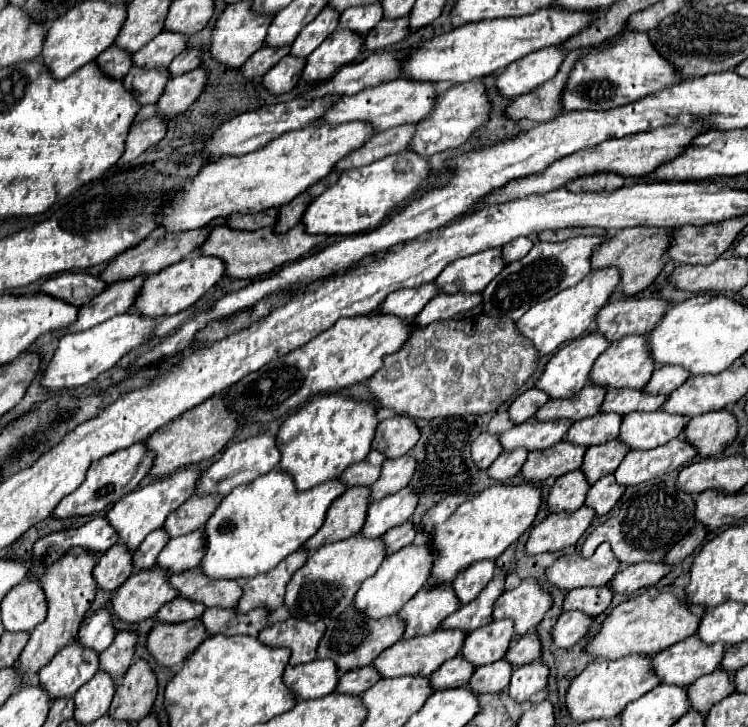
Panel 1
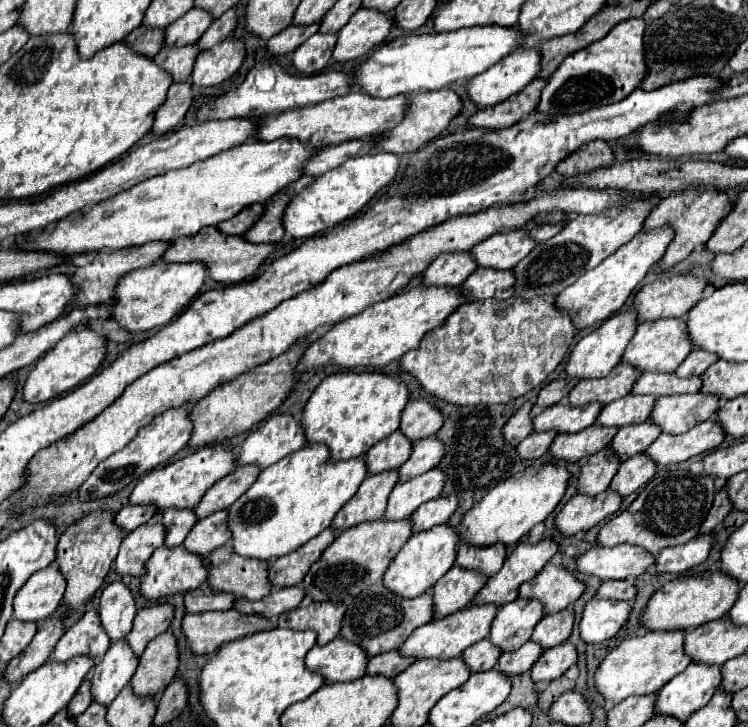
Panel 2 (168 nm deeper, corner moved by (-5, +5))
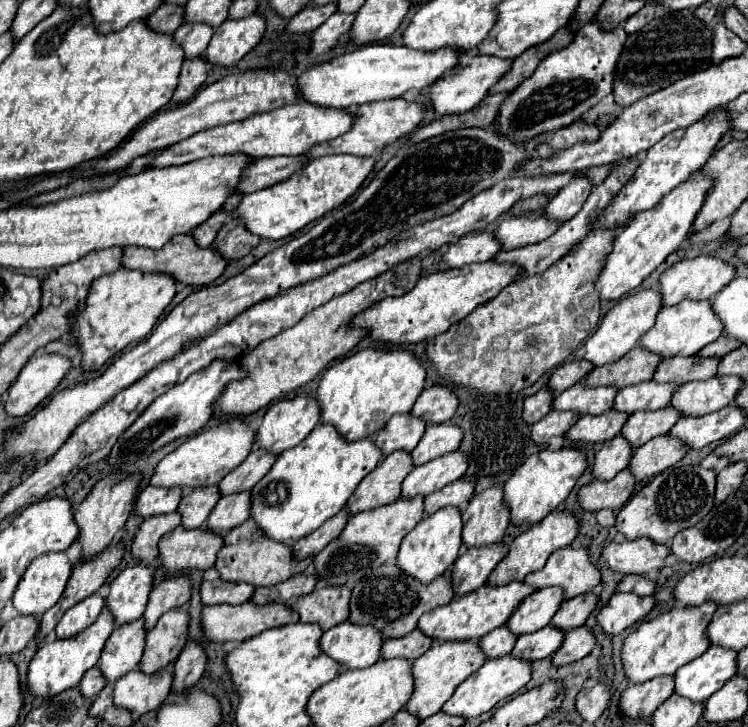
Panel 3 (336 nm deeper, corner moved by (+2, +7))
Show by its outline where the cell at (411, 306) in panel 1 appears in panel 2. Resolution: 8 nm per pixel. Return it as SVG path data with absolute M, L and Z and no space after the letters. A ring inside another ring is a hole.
M443 253L425 271L425 285L461 285L477 269L475 257L469 253Z

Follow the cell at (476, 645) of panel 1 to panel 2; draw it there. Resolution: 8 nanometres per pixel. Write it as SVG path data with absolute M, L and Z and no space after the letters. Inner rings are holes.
M515 599L499 607L491 625L489 639L501 651L515 651L531 639L535 625L545 617L543 603L537 599Z

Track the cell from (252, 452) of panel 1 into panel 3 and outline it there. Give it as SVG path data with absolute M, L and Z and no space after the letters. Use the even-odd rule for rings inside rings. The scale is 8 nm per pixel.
M298 395L294 399L282 399L274 403L258 431L254 445L268 453L282 453L284 449L296 447L308 437L308 433L318 425L320 409L312 395Z

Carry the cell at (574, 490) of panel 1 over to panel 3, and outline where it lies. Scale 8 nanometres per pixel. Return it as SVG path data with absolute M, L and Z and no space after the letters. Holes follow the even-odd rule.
M614 437L602 445L594 453L594 465L592 465L592 475L598 481L610 481L620 473L622 469L628 467L632 447L626 443L624 437Z

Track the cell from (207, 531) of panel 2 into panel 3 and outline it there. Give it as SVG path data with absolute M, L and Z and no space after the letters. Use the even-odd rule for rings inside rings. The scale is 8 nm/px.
M248 491L222 497L210 511L204 527L218 535L242 525L248 519Z

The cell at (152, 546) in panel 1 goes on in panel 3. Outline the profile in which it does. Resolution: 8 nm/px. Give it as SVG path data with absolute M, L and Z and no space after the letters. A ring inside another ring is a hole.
M208 487L200 491L184 491L182 501L176 509L182 515L182 527L188 527L188 529L202 527L218 499L220 499L218 487Z

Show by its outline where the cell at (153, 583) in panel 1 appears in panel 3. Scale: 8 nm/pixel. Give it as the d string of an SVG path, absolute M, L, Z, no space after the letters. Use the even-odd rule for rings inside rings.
M176 527L172 531L168 531L168 535L164 535L160 539L160 549L158 549L158 559L160 559L160 569L164 569L166 573L188 573L188 571L206 571L210 567L214 567L216 561L216 553L222 547L222 537L214 535L206 529L184 529L184 527Z

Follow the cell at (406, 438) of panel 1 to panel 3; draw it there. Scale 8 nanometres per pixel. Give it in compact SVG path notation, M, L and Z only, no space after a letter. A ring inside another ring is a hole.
M430 387L420 393L410 415L420 417L424 423L446 423L456 411L456 395L448 387Z

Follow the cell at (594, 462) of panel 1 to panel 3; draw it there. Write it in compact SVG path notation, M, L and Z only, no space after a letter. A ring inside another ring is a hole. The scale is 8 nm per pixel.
M670 407L658 409L658 411L638 411L628 417L624 423L620 435L632 443L632 449L644 445L646 441L664 435L670 431L670 427L680 419L678 411L672 411Z

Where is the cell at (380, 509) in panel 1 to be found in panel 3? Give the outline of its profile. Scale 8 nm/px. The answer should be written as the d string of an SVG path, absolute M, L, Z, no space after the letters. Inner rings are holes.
M460 451L436 457L426 465L414 467L402 481L400 499L412 499L416 495L428 495L440 491L444 485L460 479L466 471L466 459Z

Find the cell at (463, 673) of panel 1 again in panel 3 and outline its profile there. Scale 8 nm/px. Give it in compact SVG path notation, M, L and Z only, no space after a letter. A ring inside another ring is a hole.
M504 625L502 627L496 627L494 631L490 631L488 635L484 635L478 645L482 649L482 653L488 657L488 659L496 659L496 657L504 657L512 651L514 647L514 641L516 641L516 635L512 635Z

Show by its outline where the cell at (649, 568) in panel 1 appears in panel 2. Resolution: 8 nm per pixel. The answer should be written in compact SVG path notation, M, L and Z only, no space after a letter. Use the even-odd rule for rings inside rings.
M707 533L707 535L699 535L699 537L691 539L689 543L683 543L683 545L671 547L671 549L663 549L657 555L657 571L685 573L687 569L701 565L709 557L713 543L715 543L715 535Z

